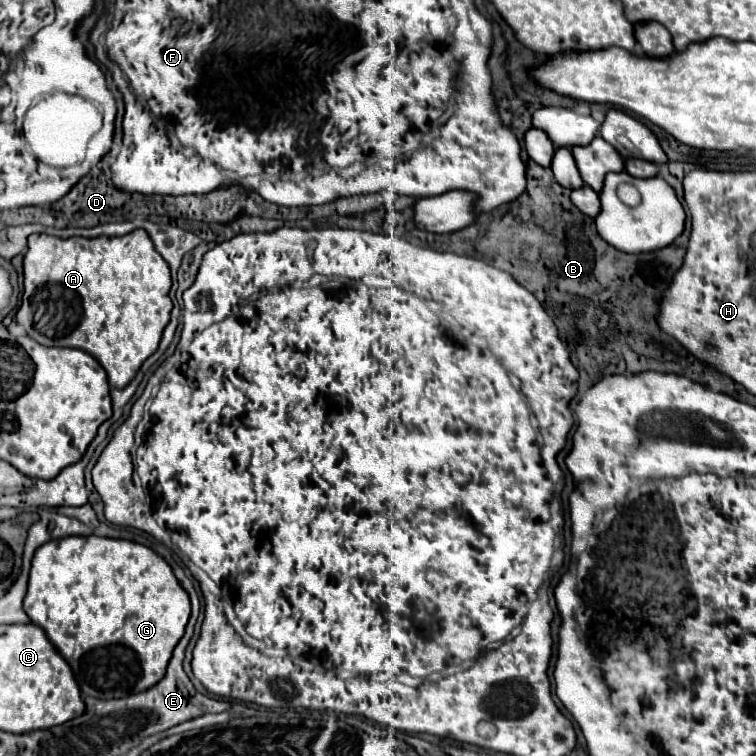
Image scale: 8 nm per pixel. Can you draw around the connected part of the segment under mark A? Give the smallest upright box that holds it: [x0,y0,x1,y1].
[16,229,172,387]

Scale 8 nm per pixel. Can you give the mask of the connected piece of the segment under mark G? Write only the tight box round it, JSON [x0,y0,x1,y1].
[24,535,190,699]

